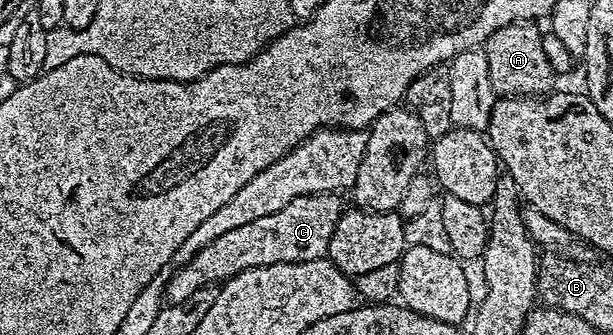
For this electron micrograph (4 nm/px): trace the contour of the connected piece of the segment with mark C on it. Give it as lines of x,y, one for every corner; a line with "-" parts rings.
334,192
298,196
293,198
293,202
289,202
289,206
277,210
277,214
265,214
265,218
257,218
257,222
249,222
238,230
228,230
226,234
221,234
221,238
213,238
213,242
209,242
209,246
205,246
188,264
177,269
174,273
176,276
166,285
166,299
172,304
180,304
189,299
197,290
222,285
224,282
232,280
237,274
257,266
313,262
324,259
329,246
329,238
333,238
333,230
345,211
345,205
339,199
340,197

